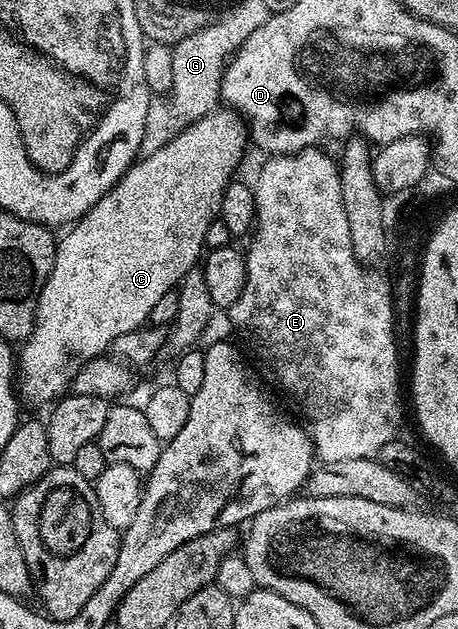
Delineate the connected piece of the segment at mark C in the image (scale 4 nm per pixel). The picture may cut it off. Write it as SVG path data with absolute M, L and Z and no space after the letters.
M216 110L207 116L202 116L197 122L190 124L184 132L177 134L177 138L173 138L173 142L169 142L161 150L157 150L157 154L149 154L132 164L127 169L127 173L87 213L64 231L67 233L61 236L55 249L53 270L44 282L43 289L39 292L39 301L35 304L35 329L29 333L26 340L22 341L20 348L23 349L18 349L17 352L17 392L24 401L26 401L25 399L52 399L51 401L54 401L56 398L62 397L84 364L102 357L114 339L120 337L121 334L144 327L150 321L151 311L153 306L157 306L158 300L163 295L178 289L183 276L189 273L191 267L198 265L204 255L203 238L206 230L219 215L219 203L223 197L225 186L230 184L236 175L235 167L242 162L243 147L248 147L248 144L249 133L246 123L236 113L230 110Z

